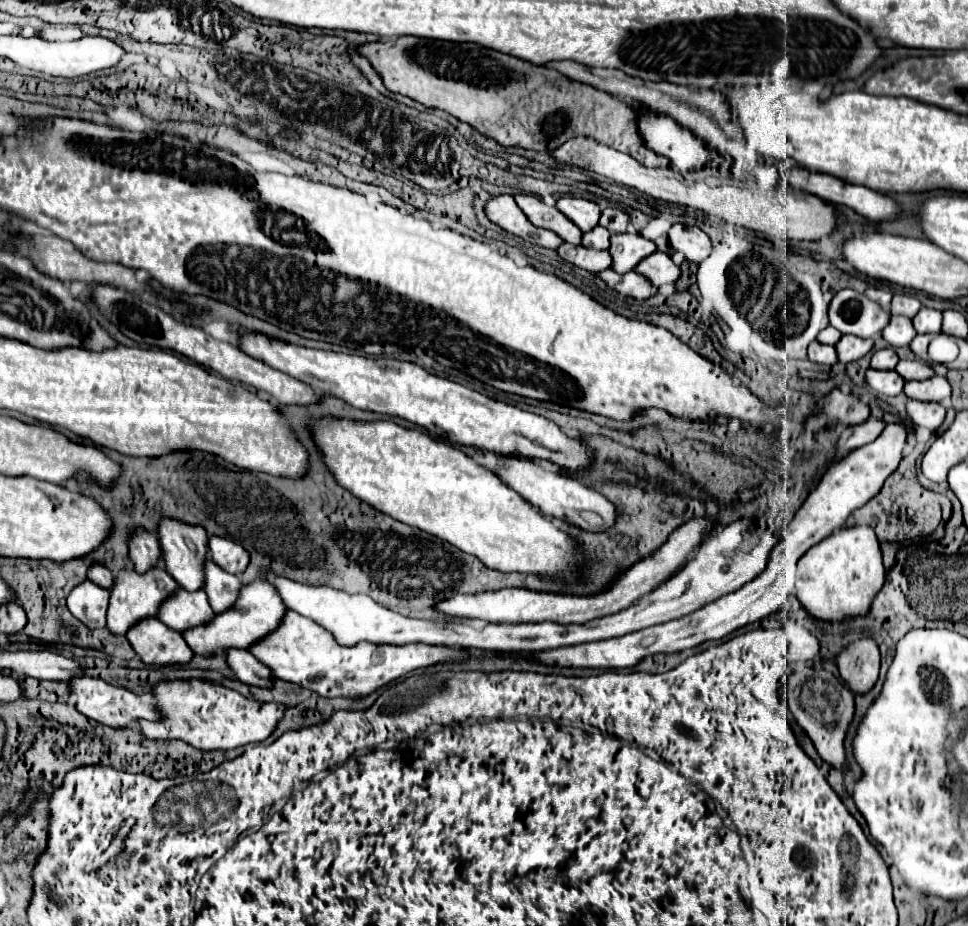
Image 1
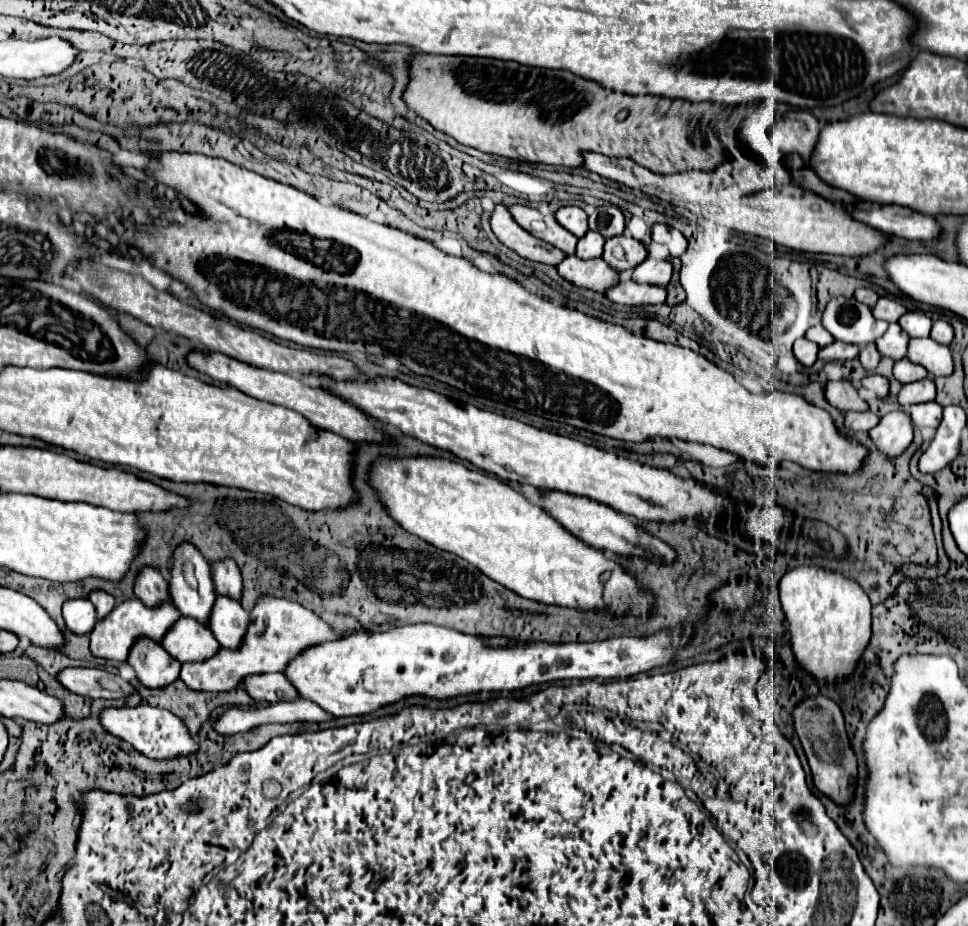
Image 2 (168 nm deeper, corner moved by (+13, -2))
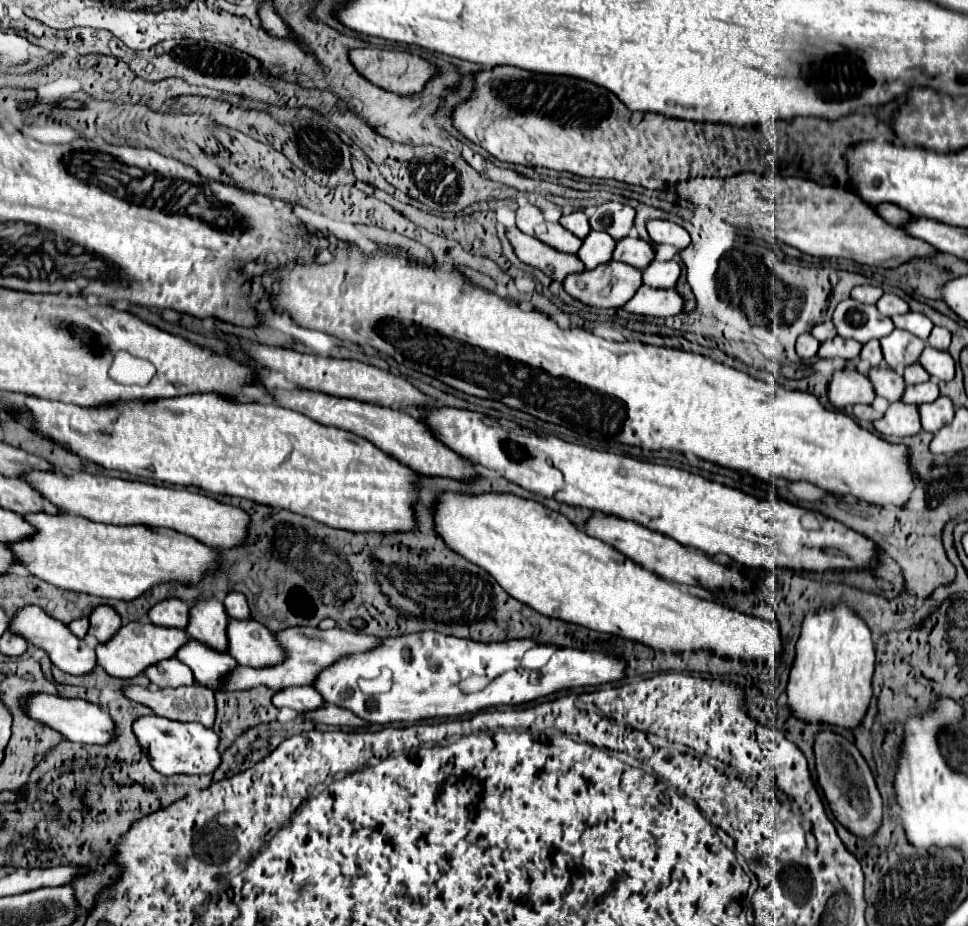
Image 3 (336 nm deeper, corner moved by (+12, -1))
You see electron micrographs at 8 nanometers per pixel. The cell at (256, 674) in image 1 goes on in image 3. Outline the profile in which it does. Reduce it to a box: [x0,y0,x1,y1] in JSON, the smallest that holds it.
[271,685,323,711]

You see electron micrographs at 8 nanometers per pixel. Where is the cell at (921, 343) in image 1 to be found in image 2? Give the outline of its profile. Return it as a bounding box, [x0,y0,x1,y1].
[908,338,952,376]

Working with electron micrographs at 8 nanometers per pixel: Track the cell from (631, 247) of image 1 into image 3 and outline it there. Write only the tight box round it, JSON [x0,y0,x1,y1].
[613,237,655,269]

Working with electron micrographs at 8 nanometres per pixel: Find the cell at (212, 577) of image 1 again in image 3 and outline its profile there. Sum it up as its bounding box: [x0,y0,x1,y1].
[227,617,283,667]

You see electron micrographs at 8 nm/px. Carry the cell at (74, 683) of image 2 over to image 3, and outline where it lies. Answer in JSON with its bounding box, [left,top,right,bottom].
[121,685,215,727]

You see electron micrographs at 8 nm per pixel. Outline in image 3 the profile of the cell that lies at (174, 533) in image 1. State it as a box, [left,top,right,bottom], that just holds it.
[185,597,227,651]

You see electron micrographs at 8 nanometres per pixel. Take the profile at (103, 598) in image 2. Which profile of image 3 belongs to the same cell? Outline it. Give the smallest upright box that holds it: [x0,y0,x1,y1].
[89,605,121,643]

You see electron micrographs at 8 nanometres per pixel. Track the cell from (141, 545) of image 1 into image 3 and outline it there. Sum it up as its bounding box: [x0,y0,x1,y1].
[149,597,189,629]

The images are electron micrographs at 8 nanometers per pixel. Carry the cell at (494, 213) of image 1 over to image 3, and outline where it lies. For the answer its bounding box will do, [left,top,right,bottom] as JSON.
[507,227,585,281]

